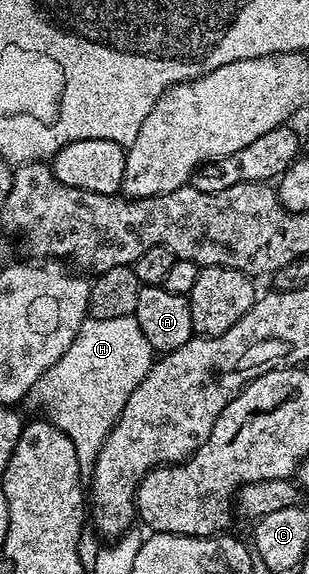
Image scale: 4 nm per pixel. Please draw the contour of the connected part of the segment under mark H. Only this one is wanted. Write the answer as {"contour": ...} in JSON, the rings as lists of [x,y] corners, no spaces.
{"contour":[[[133,315],[108,317],[107,319],[87,318],[76,333],[76,341],[32,385],[24,400],[25,406],[43,407],[45,418],[55,423],[76,445],[76,457],[83,472],[93,472],[94,462],[116,425],[132,389],[144,381],[150,367],[156,361],[154,347],[144,337],[144,329]]]}

